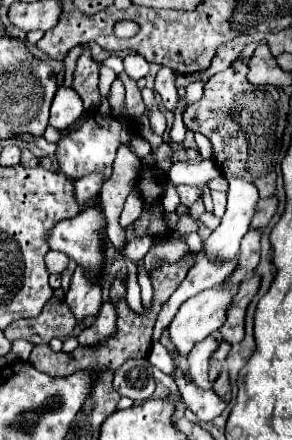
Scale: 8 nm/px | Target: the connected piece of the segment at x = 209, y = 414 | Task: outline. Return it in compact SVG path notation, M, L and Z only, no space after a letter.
M177 376L175 382L179 386L183 400L189 404L199 422L211 422L225 410L225 402L213 390L199 390L183 376Z

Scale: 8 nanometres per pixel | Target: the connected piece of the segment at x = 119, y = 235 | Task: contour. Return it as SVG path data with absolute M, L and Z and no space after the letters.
M123 148L123 150L119 150L117 160L115 160L115 178L111 182L107 182L107 186L103 186L99 192L101 208L107 218L107 236L117 250L115 258L119 258L119 248L125 242L125 232L119 226L119 214L123 210L125 198L137 184L139 172L141 172L139 158Z

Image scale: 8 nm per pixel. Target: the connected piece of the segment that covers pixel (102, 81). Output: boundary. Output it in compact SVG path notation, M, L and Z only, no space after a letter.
M101 64L101 68L99 68L99 90L101 90L101 96L107 98L107 92L109 92L109 88L111 88L111 82L113 82L115 78L117 78L117 74L115 74L111 68L107 68L107 66Z

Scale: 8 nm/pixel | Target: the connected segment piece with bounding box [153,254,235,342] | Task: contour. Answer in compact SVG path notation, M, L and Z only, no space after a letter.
M197 254L191 274L187 274L187 278L173 292L173 296L163 304L159 318L157 318L157 324L155 324L155 330L153 330L153 342L159 340L161 332L171 324L179 306L187 298L191 298L203 290L209 290L213 286L223 284L231 276L233 270L235 270L235 260L225 262L225 264L213 264L213 262L207 262L207 258L203 258L203 254Z

